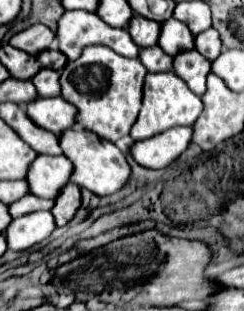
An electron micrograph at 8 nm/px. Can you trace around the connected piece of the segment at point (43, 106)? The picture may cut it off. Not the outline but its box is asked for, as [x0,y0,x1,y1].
[27,98,77,136]

